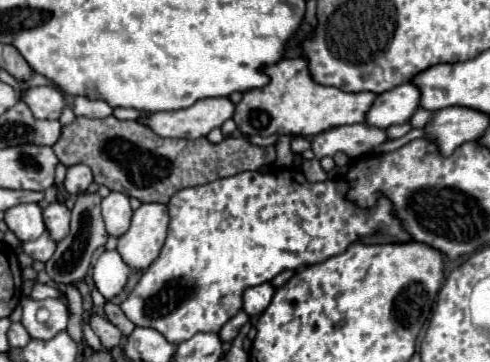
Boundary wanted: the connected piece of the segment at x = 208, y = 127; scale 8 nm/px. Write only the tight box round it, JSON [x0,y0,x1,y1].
[140,97,234,139]

